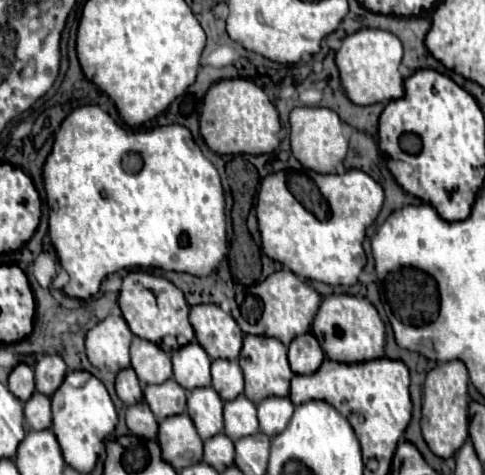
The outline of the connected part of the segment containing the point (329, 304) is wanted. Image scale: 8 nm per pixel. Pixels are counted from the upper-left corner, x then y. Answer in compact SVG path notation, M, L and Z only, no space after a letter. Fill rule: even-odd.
M329 295L323 297L319 311L315 313L313 335L319 339L319 345L323 347L325 355L333 361L343 363L361 363L383 357L385 347L385 327L377 313L377 309L361 297L355 295Z

